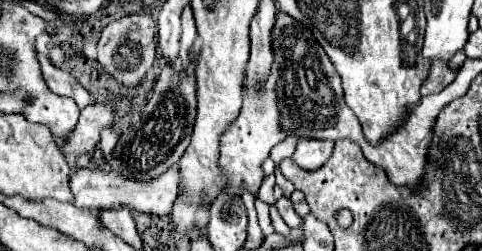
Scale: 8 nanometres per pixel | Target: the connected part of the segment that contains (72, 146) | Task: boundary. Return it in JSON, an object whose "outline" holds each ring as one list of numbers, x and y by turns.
{"outline":[[89,105,81,109,79,121,73,127,73,133,65,137,65,141,57,141,61,153,65,157,69,155,81,155,81,153,91,153,101,137,103,127,111,127,115,119,115,109,111,105]]}

